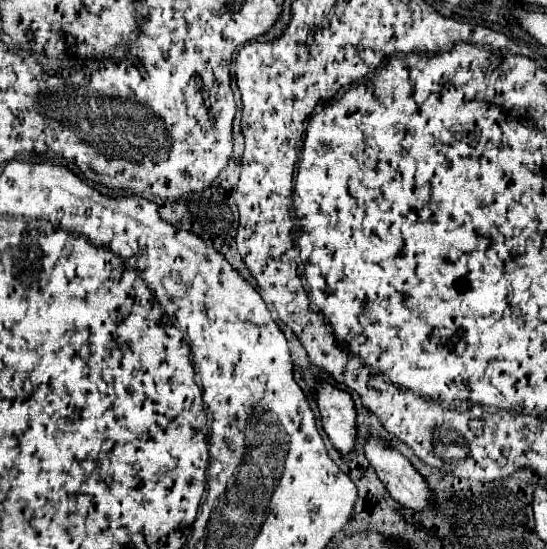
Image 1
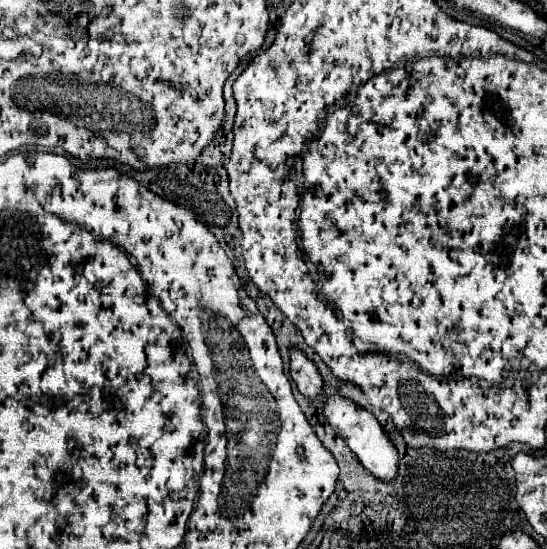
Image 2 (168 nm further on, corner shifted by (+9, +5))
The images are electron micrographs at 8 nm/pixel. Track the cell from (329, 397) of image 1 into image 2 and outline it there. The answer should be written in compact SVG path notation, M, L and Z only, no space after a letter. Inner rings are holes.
M291 349L291 377L299 387L299 393L309 401L317 401L323 395L323 377L319 375L317 367L299 351Z

